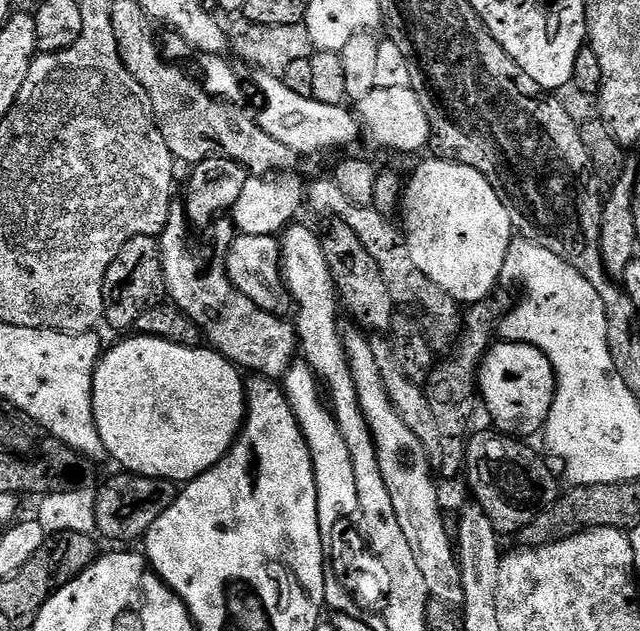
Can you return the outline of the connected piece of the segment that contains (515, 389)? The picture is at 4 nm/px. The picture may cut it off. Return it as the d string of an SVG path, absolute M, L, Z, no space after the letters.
M500 340L480 365L478 394L483 409L485 406L489 416L496 421L495 429L499 433L528 440L531 434L539 435L543 431L550 416L556 395L556 373L550 360L537 346Z

